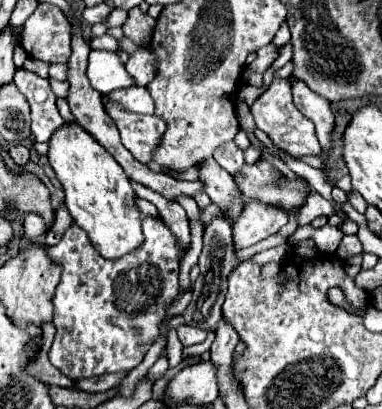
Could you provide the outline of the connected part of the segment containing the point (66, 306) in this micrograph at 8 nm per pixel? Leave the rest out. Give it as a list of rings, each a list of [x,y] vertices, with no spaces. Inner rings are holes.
[[[159,214],[143,216],[141,224],[143,224],[143,236],[145,236],[143,244],[117,260],[103,258],[95,250],[91,240],[87,238],[87,232],[83,232],[83,228],[79,228],[77,224],[71,224],[69,230],[63,234],[61,242],[49,248],[51,260],[63,268],[61,280],[53,296],[53,306],[55,306],[53,326],[57,328],[57,334],[49,350],[49,360],[55,368],[59,368],[71,380],[101,376],[109,372],[129,372],[137,364],[141,364],[147,350],[159,338],[159,324],[167,308],[171,306],[173,298],[179,292],[179,282],[177,282],[179,264],[183,256],[187,254],[189,246],[183,246],[179,242],[179,238],[171,232],[171,228],[163,222]]]

